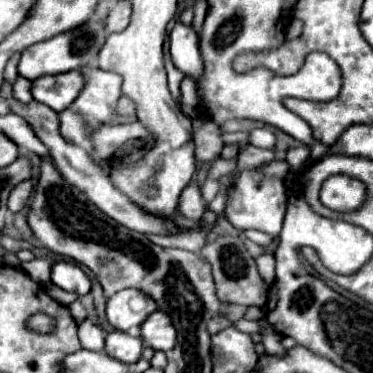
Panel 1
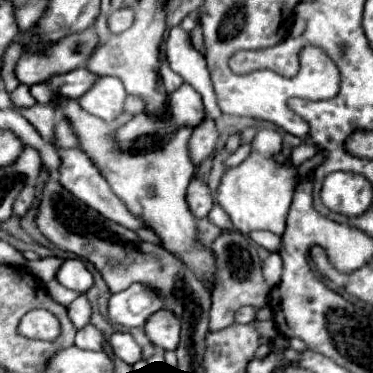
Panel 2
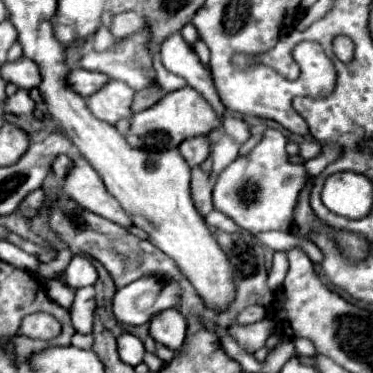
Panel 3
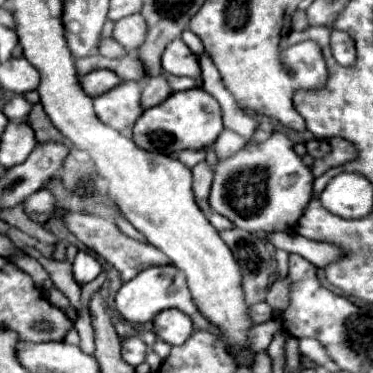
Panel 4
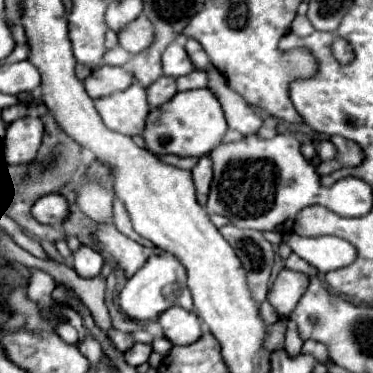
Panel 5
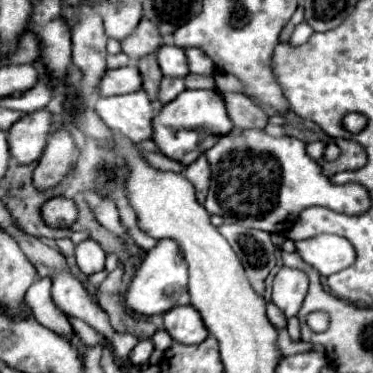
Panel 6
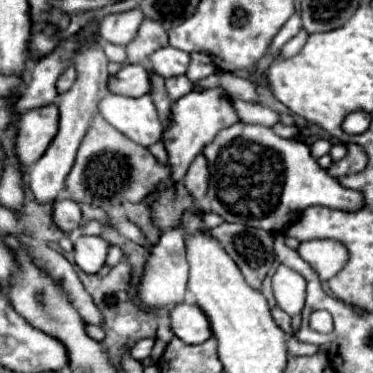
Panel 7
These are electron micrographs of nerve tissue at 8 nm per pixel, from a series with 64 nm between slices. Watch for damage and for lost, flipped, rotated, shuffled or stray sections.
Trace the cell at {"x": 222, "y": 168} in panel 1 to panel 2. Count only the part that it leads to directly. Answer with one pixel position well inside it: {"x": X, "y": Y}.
{"x": 245, "y": 149}

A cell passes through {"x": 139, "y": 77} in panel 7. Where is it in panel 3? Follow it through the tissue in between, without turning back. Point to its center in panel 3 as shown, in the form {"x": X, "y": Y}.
{"x": 89, "y": 83}

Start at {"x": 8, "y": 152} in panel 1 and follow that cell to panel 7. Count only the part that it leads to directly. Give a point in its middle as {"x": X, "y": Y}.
{"x": 38, "y": 127}

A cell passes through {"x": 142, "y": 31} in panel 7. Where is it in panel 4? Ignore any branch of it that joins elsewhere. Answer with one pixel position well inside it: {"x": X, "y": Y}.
{"x": 131, "y": 32}

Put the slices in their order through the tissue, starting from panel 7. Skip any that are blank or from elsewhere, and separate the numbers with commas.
7, 6, 5, 4, 3, 2, 1

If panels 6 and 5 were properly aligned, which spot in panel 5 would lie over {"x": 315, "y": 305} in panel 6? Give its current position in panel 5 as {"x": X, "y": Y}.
{"x": 315, "y": 305}

